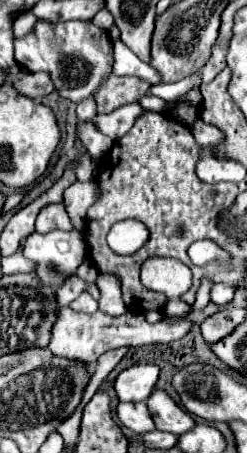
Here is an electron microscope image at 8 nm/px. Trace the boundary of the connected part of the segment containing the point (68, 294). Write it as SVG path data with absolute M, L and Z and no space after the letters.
M77 275L66 278L56 292L59 306L69 306L82 292L88 292L95 300L100 297L99 289L96 285L87 285Z

